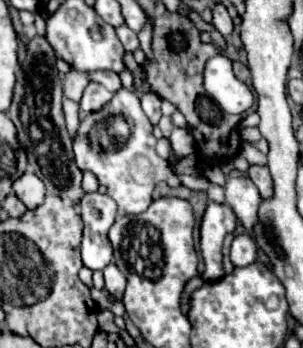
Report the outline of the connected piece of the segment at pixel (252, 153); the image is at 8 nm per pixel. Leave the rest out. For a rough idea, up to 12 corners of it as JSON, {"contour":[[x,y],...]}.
{"contour":[[242,142],[240,156],[250,164],[266,164],[266,156],[254,144]]}

